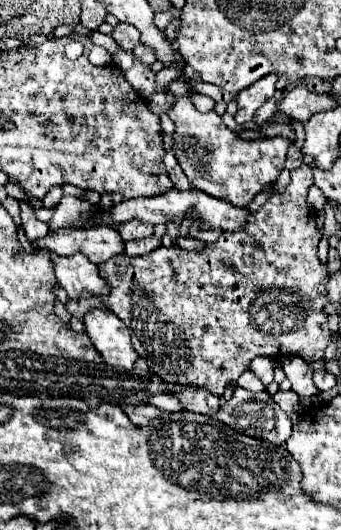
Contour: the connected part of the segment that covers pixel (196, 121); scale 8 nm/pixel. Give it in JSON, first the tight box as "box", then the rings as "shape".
{"box":[169,78,291,208],"shape":[[[177,78],[169,86],[171,94],[175,94],[177,98],[177,102],[169,112],[169,118],[175,122],[173,150],[183,172],[187,174],[195,190],[203,190],[205,194],[223,198],[239,208],[247,208],[253,196],[265,190],[281,174],[291,140],[283,136],[263,138],[255,142],[241,140],[233,130],[229,130],[223,124],[217,112],[207,112],[207,114],[199,112],[189,100],[189,94],[191,94],[189,86],[181,80],[183,78]]]}

